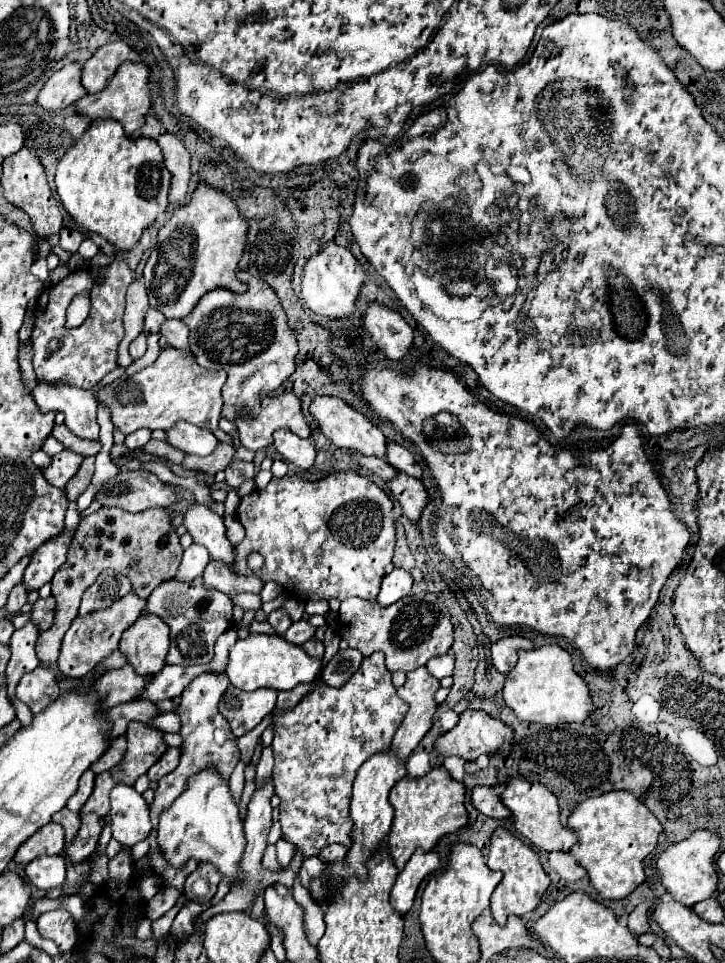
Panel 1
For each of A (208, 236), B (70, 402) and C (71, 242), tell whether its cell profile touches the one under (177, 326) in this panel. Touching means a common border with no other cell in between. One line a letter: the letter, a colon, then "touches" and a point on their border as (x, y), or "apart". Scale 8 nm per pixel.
A: touches (173, 318)
B: apart
C: apart

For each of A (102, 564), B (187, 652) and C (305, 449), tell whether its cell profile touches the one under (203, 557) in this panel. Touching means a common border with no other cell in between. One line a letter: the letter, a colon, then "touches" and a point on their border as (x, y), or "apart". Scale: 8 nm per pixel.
A: touches (179, 565)
B: touches (189, 579)
C: apart

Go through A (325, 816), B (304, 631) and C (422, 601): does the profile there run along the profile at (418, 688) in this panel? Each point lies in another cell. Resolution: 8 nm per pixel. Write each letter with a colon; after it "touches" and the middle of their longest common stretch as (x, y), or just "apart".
A: touches (402, 718)
B: apart
C: touches (415, 668)

